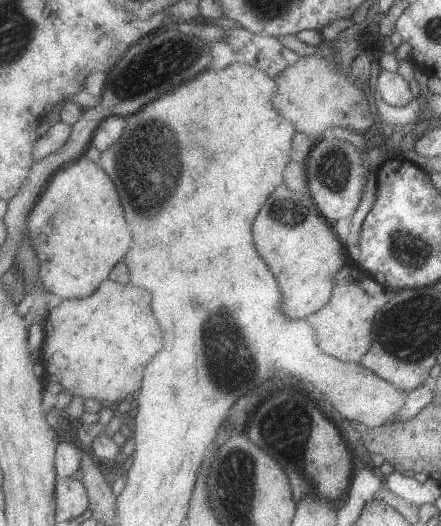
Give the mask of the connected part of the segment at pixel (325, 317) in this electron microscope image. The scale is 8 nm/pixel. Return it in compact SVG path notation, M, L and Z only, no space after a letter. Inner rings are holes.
M356 281L335 285L330 299L316 311L311 321L318 347L340 361L359 362L372 345L372 328L377 308L370 300L371 295Z

